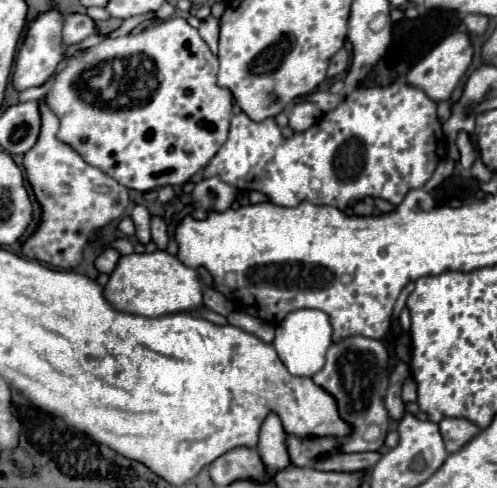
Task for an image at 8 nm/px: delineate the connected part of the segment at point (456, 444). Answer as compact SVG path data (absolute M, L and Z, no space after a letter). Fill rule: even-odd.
M443 419L439 421L439 431L441 431L441 437L445 441L445 449L449 453L457 451L459 447L463 447L469 439L473 439L481 429L467 421L467 419Z

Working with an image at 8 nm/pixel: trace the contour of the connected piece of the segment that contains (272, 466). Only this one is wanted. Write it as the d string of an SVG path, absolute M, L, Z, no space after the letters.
M271 413L265 419L265 423L261 427L257 449L261 451L261 457L269 471L277 471L277 469L283 469L289 465L289 455L285 449L285 431L275 413Z

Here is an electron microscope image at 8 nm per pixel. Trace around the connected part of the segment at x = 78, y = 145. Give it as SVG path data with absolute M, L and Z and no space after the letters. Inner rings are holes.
M173 17L173 19L159 21L153 27L143 29L139 35L125 35L125 37L117 37L117 39L105 39L99 45L85 49L81 55L73 57L69 61L69 65L57 75L51 91L45 95L45 101L55 111L55 115L61 119L61 127L59 127L59 133L57 133L59 141L75 147L75 151L79 151L79 155L83 155L83 159L87 163L91 163L93 167L99 167L101 171L111 175L115 181L123 183L127 189L151 191L151 189L165 187L165 185L183 185L197 171L201 171L215 157L219 147L225 143L227 131L229 131L229 121L231 121L231 107L233 105L231 105L231 93L217 85L217 69L219 69L219 61L209 51L207 43L199 37L197 29L193 29L181 17Z

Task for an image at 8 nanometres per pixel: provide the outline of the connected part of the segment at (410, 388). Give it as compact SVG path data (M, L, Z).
M411 377L405 379L405 383L403 383L401 399L403 399L405 403L409 403L409 401L417 401L417 385L415 385L415 381L413 381Z

